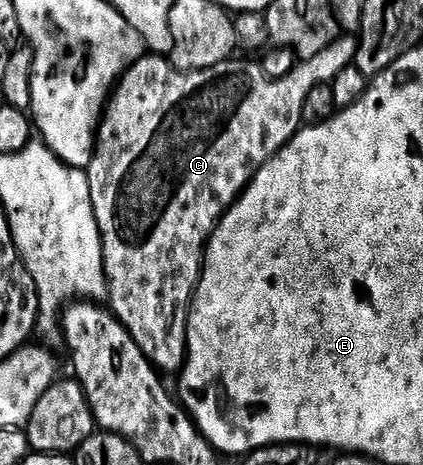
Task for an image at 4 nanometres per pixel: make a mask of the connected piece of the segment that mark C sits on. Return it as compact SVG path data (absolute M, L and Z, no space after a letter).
M346 33L335 39L324 53L316 53L316 57L304 59L297 67L288 73L288 77L273 79L264 73L261 62L249 63L246 59L231 57L225 59L220 65L212 65L212 69L200 69L199 71L179 71L169 58L158 53L150 53L136 60L132 66L118 80L107 104L102 112L102 121L98 125L98 137L94 145L94 156L89 167L85 168L86 176L90 182L92 193L92 209L96 213L98 228L102 234L102 256L104 257L104 269L106 281L110 284L108 296L109 310L121 321L128 333L140 345L143 353L150 358L151 363L159 372L181 372L186 364L186 326L190 315L190 302L194 300L194 290L198 288L198 282L202 276L202 262L206 256L206 244L209 243L212 233L218 228L218 223L226 215L237 199L242 196L246 186L254 179L254 174L261 169L267 161L278 151L286 146L286 142L294 136L303 126L302 114L304 113L304 101L308 93L321 83L334 82L336 73L340 69L351 66L358 52L358 41L353 34Z

